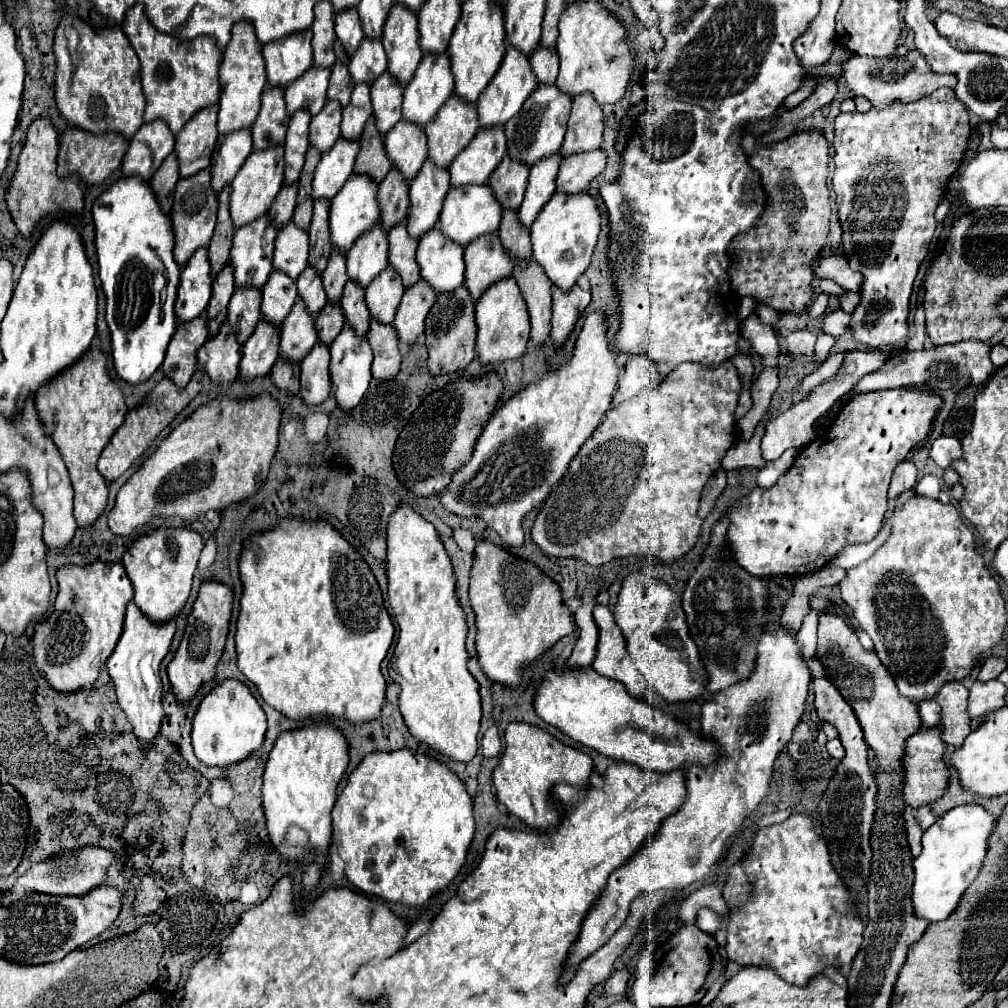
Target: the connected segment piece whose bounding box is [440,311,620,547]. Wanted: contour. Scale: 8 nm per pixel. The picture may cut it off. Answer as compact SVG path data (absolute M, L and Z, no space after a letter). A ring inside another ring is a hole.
M590 313L584 321L584 329L576 341L574 357L570 363L562 365L558 371L544 375L534 385L528 385L516 393L502 409L498 409L484 425L480 439L466 463L462 463L448 487L440 493L440 503L446 511L460 517L480 517L488 527L492 527L508 547L518 547L524 543L524 533L520 521L526 513L534 509L538 501L544 501L550 489L562 479L568 463L578 453L582 443L592 435L604 413L610 407L612 393L616 389L620 367L618 353L606 343L606 325L602 313Z

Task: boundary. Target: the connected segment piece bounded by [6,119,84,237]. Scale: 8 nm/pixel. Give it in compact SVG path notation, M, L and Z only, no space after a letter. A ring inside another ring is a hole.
M36 119L26 135L24 149L18 159L16 177L6 193L8 211L20 231L22 237L30 237L40 221L62 213L80 213L84 209L84 193L78 187L78 177L70 175L68 179L60 179L56 175L56 157L58 157L58 135L48 119Z

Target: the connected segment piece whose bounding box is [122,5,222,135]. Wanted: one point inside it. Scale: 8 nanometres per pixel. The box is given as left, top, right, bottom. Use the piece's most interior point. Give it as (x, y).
(179, 78)

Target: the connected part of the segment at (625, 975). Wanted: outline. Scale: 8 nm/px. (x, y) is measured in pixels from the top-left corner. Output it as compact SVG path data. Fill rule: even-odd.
M618 969L614 971L604 983L604 995L626 995L626 989L628 989L628 979L630 979L630 973L626 969Z

